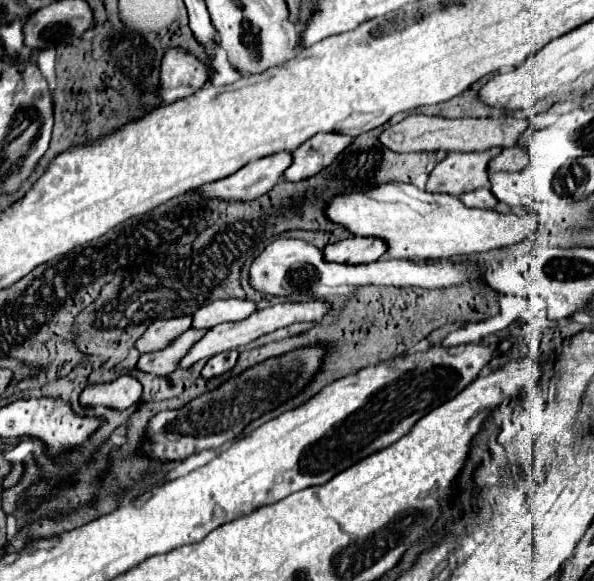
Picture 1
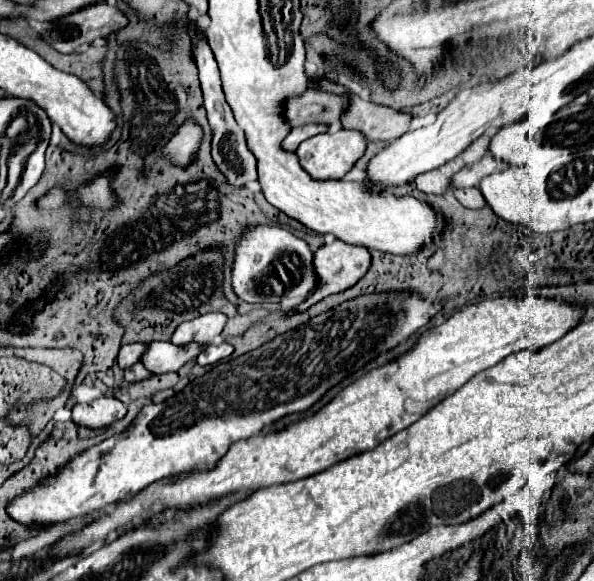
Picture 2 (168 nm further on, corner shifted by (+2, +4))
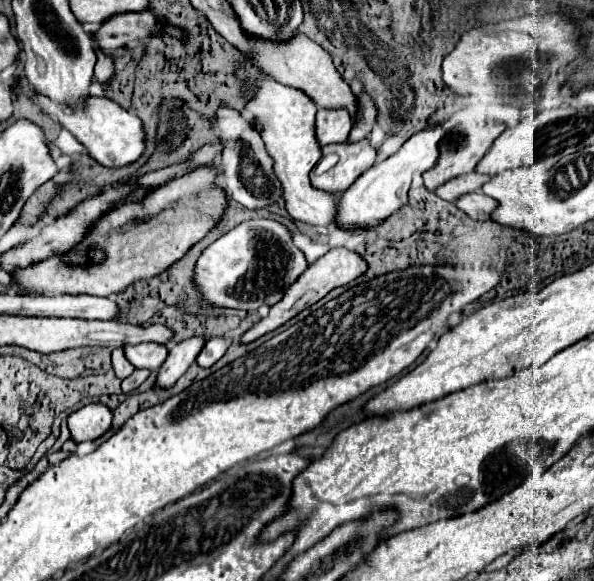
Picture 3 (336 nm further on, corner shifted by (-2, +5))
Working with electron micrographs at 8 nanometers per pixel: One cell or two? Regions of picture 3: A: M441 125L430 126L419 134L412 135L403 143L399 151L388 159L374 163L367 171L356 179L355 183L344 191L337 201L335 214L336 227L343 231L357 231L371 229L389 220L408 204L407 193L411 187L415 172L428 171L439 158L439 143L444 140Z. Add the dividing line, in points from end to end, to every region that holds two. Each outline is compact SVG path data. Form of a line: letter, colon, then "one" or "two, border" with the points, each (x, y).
A: one

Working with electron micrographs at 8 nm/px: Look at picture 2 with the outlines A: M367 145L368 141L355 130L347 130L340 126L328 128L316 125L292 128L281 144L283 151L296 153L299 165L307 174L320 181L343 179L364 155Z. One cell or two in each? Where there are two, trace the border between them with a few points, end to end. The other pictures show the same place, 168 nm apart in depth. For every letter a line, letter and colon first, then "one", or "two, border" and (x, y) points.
A: two, border (329, 128), (305, 139), (296, 148), (296, 152)

